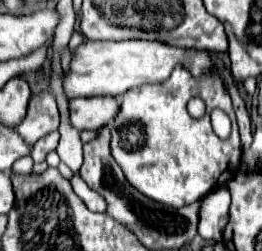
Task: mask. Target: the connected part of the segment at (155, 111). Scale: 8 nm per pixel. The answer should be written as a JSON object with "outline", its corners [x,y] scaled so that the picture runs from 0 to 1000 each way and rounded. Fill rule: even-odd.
{"outline":[[[672,263],[641,319],[611,335],[550,335],[527,351],[489,359],[466,382],[466,422],[450,454],[427,478],[420,526],[427,526],[427,622],[450,645],[450,661],[473,677],[481,717],[550,781],[611,805],[649,813],[656,829],[695,829],[710,813],[740,813],[771,797],[802,757],[878,717],[924,653],[924,574],[908,534],[901,462],[885,438],[885,398],[863,375],[863,343],[847,319],[832,319],[824,295],[786,295],[771,311],[740,311],[702,263]],[[763,382],[786,406],[786,454],[771,470],[733,470],[710,438],[710,414],[725,390]],[[817,430],[855,438],[885,478],[885,534],[870,558],[840,558],[802,494],[802,446]]]}

